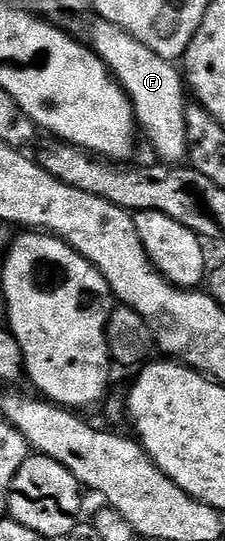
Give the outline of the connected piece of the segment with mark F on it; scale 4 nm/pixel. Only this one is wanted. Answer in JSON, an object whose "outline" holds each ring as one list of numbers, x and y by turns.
{"outline":[[91,21,88,38,94,53,109,66,110,73,114,75,118,85,126,91,130,105,134,107,137,125,146,129,151,148,162,157,159,159,166,164,185,163,190,148,186,139,188,98,184,93,184,78,179,67,156,56,152,48,140,44,140,40,136,40,128,32,124,32,124,28,111,22]]}

